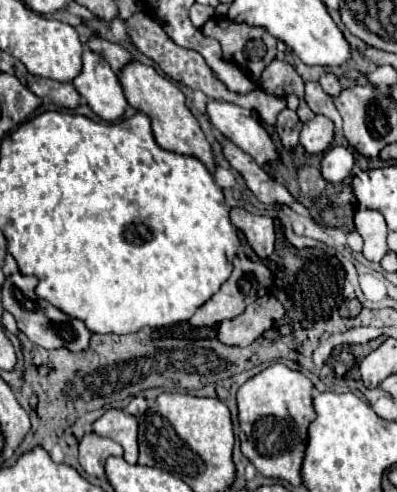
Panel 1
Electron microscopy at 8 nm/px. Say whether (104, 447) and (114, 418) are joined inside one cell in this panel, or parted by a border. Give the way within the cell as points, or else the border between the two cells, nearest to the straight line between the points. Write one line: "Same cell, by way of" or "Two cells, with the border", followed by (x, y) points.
Two cells, with the border (91, 431), (101, 437), (108, 437), (119, 443), (124, 449), (123, 456)

